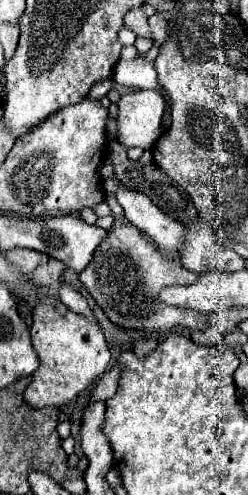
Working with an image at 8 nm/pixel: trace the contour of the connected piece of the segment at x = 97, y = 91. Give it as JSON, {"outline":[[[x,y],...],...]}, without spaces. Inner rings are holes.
{"outline":[[[111,79],[98,82],[94,84],[94,86],[91,88],[88,97],[93,100],[100,99],[110,91],[112,85],[113,85],[113,80]]]}

